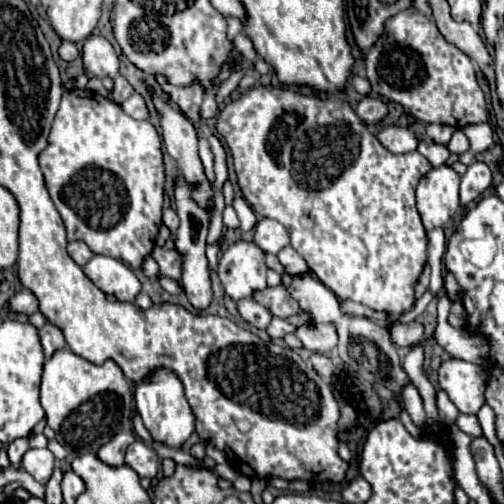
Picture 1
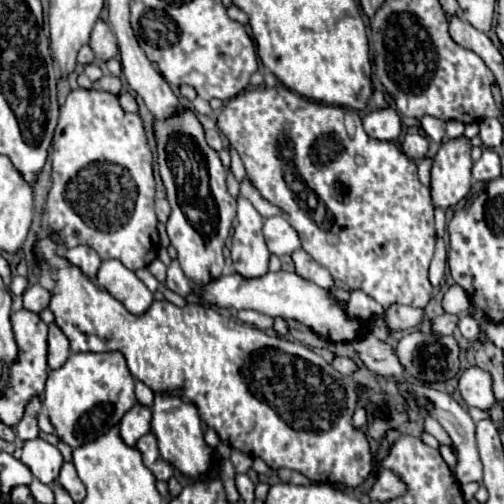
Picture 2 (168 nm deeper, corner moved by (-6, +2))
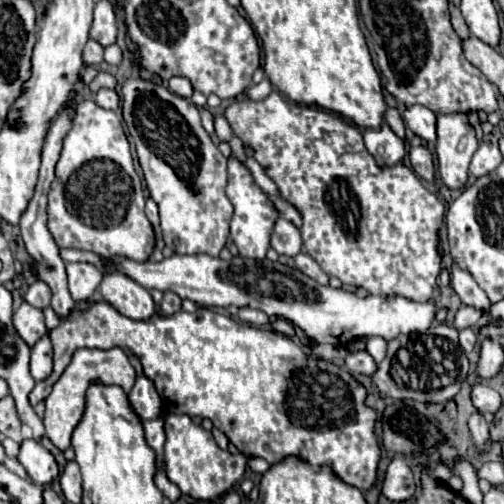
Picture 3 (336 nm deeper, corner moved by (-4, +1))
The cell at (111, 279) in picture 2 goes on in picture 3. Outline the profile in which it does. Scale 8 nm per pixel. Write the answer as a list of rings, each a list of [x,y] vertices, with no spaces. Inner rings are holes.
[[[110,271],[102,277],[100,293],[104,301],[130,319],[150,319],[156,311],[148,289],[120,271]]]

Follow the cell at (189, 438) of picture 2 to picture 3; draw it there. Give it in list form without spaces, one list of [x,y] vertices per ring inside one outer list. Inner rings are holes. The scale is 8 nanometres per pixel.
[[[168,413],[164,415],[164,431],[166,431],[166,445],[164,445],[164,463],[166,475],[172,483],[180,487],[182,493],[190,495],[198,501],[216,501],[222,493],[226,493],[238,479],[242,479],[248,459],[238,453],[232,455],[230,451],[222,451],[212,433],[204,431],[200,425],[194,425],[188,415]]]

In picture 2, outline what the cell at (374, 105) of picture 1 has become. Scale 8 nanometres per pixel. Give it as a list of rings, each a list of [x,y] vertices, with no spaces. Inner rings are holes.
[[[394,108],[368,112],[364,118],[364,130],[368,136],[382,142],[396,142],[400,136],[400,118]]]

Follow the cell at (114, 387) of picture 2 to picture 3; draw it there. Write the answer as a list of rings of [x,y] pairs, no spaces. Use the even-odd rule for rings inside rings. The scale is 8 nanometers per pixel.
[[[114,347],[108,351],[102,349],[78,349],[68,367],[64,369],[64,373],[60,375],[60,379],[54,383],[52,393],[46,399],[46,435],[48,439],[60,449],[68,449],[70,447],[70,437],[72,431],[76,429],[76,425],[80,423],[84,409],[86,409],[86,389],[92,383],[100,383],[100,385],[118,385],[122,387],[126,393],[134,387],[136,381],[136,373],[134,367],[128,361],[128,355]]]

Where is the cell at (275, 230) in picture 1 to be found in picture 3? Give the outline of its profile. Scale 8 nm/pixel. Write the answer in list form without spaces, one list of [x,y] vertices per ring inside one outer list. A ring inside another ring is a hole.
[[[278,217],[274,223],[274,231],[272,231],[272,239],[270,239],[272,249],[276,249],[280,255],[288,255],[294,257],[302,251],[302,237],[300,231],[286,219]]]

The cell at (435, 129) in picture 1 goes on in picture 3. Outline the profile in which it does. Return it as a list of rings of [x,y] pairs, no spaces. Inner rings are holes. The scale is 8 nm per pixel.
[[[408,107],[404,111],[406,125],[424,141],[434,143],[436,141],[436,113],[432,113],[428,107]]]

